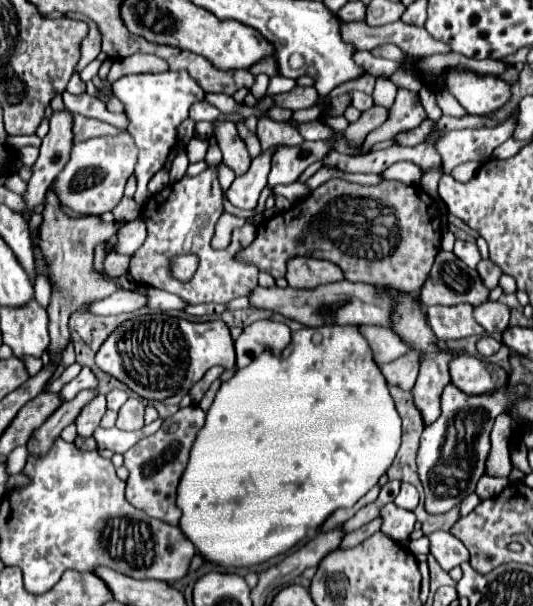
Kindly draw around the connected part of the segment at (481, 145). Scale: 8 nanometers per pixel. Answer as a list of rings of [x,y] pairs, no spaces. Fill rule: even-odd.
[[[511,118],[493,130],[483,128],[483,130],[447,132],[437,142],[437,150],[443,156],[443,170],[451,172],[455,166],[469,162],[469,160],[473,160],[473,162],[489,160],[493,150],[513,136],[515,124],[517,122]]]

